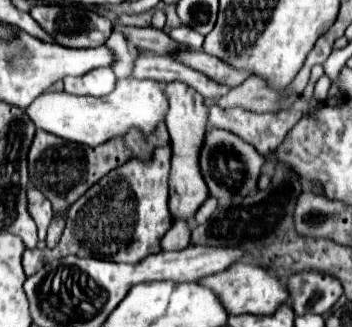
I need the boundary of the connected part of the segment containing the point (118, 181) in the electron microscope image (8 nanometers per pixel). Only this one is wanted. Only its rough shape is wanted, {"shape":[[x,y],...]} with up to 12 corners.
{"shape":[[170,147],[102,177],[70,207],[54,249],[136,265],[172,227]]}

